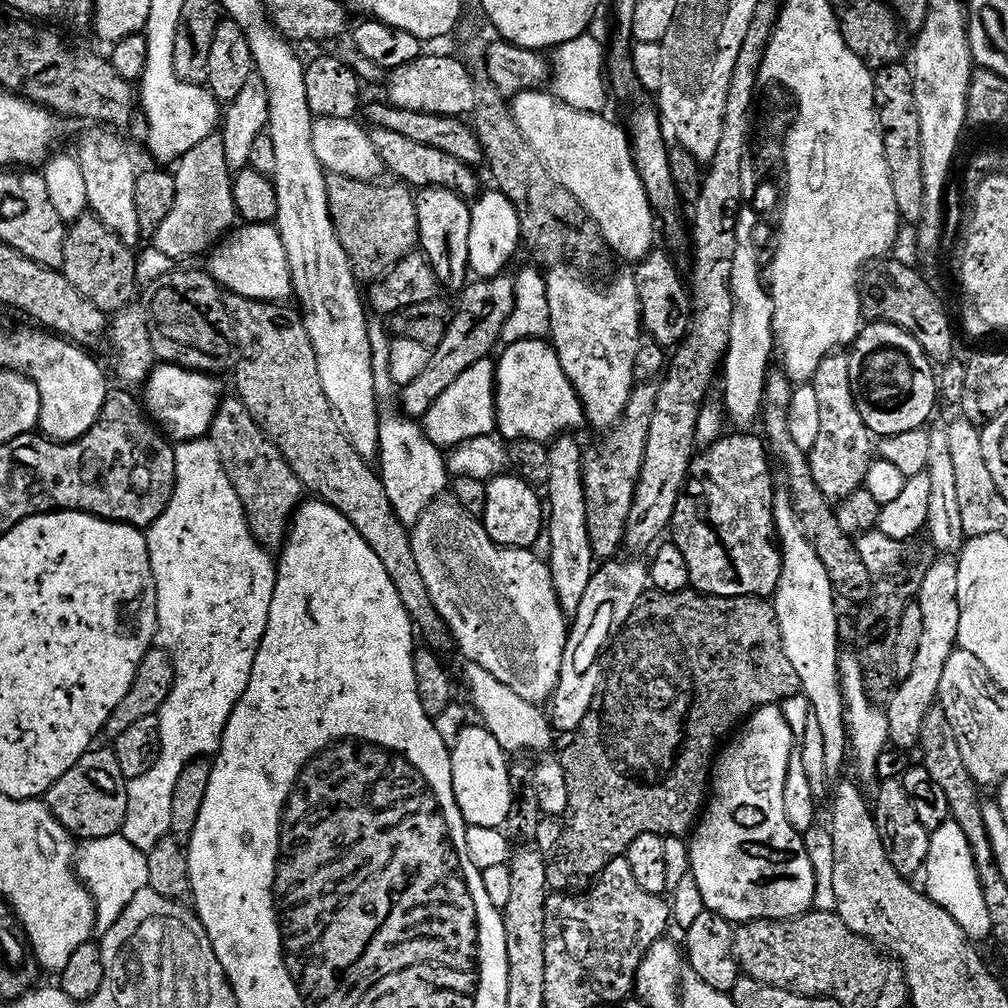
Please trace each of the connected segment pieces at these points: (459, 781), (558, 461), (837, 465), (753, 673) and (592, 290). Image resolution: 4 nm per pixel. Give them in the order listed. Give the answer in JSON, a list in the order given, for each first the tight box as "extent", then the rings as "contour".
[{"extent":[450,726,512,829],"contour":[[[477,726],[466,729],[456,744],[454,740],[450,751],[454,798],[458,802],[458,810],[462,810],[465,824],[503,829],[511,812],[512,794],[508,773],[510,760],[502,746],[498,746],[487,728]]]},{"extent":[546,434,597,617],"contour":[[[561,434],[551,441],[550,478],[546,485],[546,544],[548,540],[548,556],[546,563],[552,571],[554,590],[558,594],[558,602],[565,616],[575,617],[582,606],[582,598],[586,598],[586,586],[590,586],[590,578],[597,563],[596,556],[590,546],[590,530],[586,522],[586,490],[584,489],[585,449],[575,440],[575,435]]]},{"extent":[808,354,874,502],"contour":[[[833,354],[824,359],[810,383],[814,394],[818,394],[822,425],[814,441],[814,450],[808,453],[810,474],[814,474],[818,490],[822,490],[828,501],[839,502],[864,487],[864,479],[874,459],[874,437],[866,422],[862,422],[862,414],[858,414],[854,402],[847,355]]]},{"extent":[554,590,801,880],"contour":[[[685,590],[682,592],[658,592],[653,591],[651,593],[652,596],[648,596],[639,601],[629,611],[628,620],[624,623],[624,627],[620,629],[618,635],[613,639],[610,645],[610,651],[606,656],[606,667],[604,668],[604,678],[600,682],[600,689],[598,690],[598,694],[594,698],[594,702],[590,706],[590,710],[586,714],[587,720],[622,720],[622,722],[612,722],[610,724],[610,728],[614,728],[614,744],[610,742],[610,744],[594,744],[594,734],[592,734],[592,740],[588,742],[588,746],[584,748],[584,746],[580,746],[580,742],[578,742],[578,746],[576,743],[569,739],[567,743],[564,744],[564,753],[558,756],[560,761],[560,765],[562,766],[562,770],[566,774],[566,786],[570,790],[570,802],[568,803],[568,814],[563,817],[563,832],[561,834],[561,842],[560,847],[554,853],[554,868],[560,871],[560,876],[564,880],[572,880],[575,876],[592,876],[591,878],[599,877],[600,873],[604,871],[604,868],[607,864],[609,864],[614,858],[618,858],[619,856],[625,855],[628,851],[628,847],[630,846],[630,842],[634,842],[634,838],[639,838],[641,834],[658,834],[659,836],[683,836],[687,837],[689,833],[693,831],[694,825],[699,821],[702,815],[702,809],[706,804],[706,793],[710,788],[710,769],[714,764],[714,753],[717,751],[716,743],[719,742],[720,739],[723,738],[724,735],[727,734],[728,731],[731,730],[732,727],[737,724],[737,726],[743,725],[745,721],[747,721],[748,717],[752,715],[753,712],[757,712],[759,708],[770,708],[773,706],[783,705],[785,702],[783,700],[792,700],[795,696],[799,697],[801,695],[800,690],[800,679],[798,678],[798,674],[794,670],[794,666],[790,666],[790,658],[786,658],[786,650],[782,646],[782,634],[780,633],[780,627],[778,626],[778,618],[776,617],[776,605],[775,603],[769,602],[767,599],[761,598],[759,596],[705,596],[704,593],[698,592],[695,590]]]},{"extent":[547,266,642,430],"contour":[[[556,266],[547,273],[548,297],[550,298],[550,322],[552,331],[550,343],[556,349],[556,357],[572,384],[572,389],[584,404],[584,418],[589,425],[611,430],[622,418],[630,402],[630,394],[637,383],[634,378],[634,357],[642,339],[642,317],[640,314],[640,294],[636,277],[631,271],[616,276],[605,288],[591,284],[580,272],[568,266]]]}]

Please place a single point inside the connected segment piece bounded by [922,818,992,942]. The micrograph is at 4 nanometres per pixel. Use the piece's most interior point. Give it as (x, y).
(952, 879)

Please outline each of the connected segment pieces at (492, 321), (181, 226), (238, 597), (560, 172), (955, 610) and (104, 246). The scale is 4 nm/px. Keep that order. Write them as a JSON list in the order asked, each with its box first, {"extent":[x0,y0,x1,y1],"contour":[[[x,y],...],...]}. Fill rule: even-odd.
[{"extent":[398,274,516,418],"contour":[[[501,274],[491,278],[480,278],[469,283],[463,289],[464,305],[455,309],[450,326],[446,330],[446,338],[434,349],[430,362],[426,362],[426,370],[414,378],[414,382],[403,385],[398,392],[398,408],[409,418],[422,418],[474,366],[474,362],[489,359],[497,351],[496,344],[501,343],[500,335],[514,310],[516,282],[511,275]]]},{"extent":[154,134,238,262],"contour":[[[214,134],[198,142],[194,150],[180,157],[175,165],[174,175],[174,210],[170,210],[170,218],[166,218],[162,226],[158,226],[154,246],[162,254],[166,254],[166,258],[180,262],[190,259],[191,256],[200,256],[204,251],[207,253],[213,245],[229,235],[230,229],[237,223],[238,213],[232,193],[234,173],[226,162],[223,135]]]},{"extent":[75,439,277,932],"contour":[[[211,439],[186,440],[177,443],[175,449],[176,489],[168,509],[146,532],[152,577],[156,583],[155,643],[167,650],[176,667],[174,690],[170,690],[170,698],[158,713],[162,738],[160,757],[154,770],[146,770],[142,778],[128,782],[128,805],[122,834],[89,841],[79,849],[75,862],[77,876],[95,902],[97,929],[102,932],[121,917],[135,894],[148,887],[147,853],[172,831],[170,806],[174,806],[178,774],[195,760],[219,752],[230,714],[234,714],[234,706],[242,694],[246,694],[246,686],[250,686],[254,658],[266,634],[266,622],[270,622],[270,602],[276,585],[277,561],[273,553],[254,538],[242,502]]]},{"extent":[510,90,657,262],"contour":[[[544,90],[523,92],[521,96],[517,96],[511,101],[510,107],[518,130],[522,130],[522,134],[528,139],[530,146],[541,154],[546,153],[546,156],[546,150],[549,148],[547,159],[549,161],[557,159],[554,172],[557,182],[564,184],[566,190],[570,190],[574,194],[574,198],[578,198],[580,205],[588,211],[588,217],[600,227],[607,247],[609,244],[618,255],[625,256],[626,259],[632,260],[631,262],[639,262],[648,257],[657,247],[655,224],[657,221],[654,219],[652,203],[648,200],[644,183],[636,169],[636,163],[632,161],[632,145],[629,133],[625,129],[623,132],[614,121],[607,120],[607,115],[574,110],[569,104],[560,103],[555,95]],[[540,128],[552,128],[552,132],[545,134],[545,141],[540,140]],[[560,144],[572,148],[572,152],[560,156]]]},{"extent":[886,556,961,751],"contour":[[[950,556],[939,557],[928,570],[919,590],[916,603],[922,612],[922,637],[914,658],[913,669],[902,680],[886,704],[889,743],[899,751],[911,751],[919,745],[922,722],[939,699],[943,671],[950,654],[958,647],[958,622],[961,621],[960,595],[958,594],[957,561]]]},{"extent":[62,220,138,314],"contour":[[[81,220],[76,221],[67,229],[64,238],[64,267],[62,269],[64,277],[98,310],[106,314],[123,312],[125,308],[133,307],[138,291],[136,282],[136,261],[137,253],[124,245],[122,238],[114,238],[114,233],[99,220],[96,224],[98,228],[84,228]],[[96,232],[104,234],[104,240],[88,240],[86,234]]]}]

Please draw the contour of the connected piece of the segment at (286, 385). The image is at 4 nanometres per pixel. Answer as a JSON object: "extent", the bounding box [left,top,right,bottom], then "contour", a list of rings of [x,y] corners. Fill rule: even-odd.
{"extent":[224,294,454,654],"contour":[[[231,294],[225,295],[224,305],[228,307],[231,323],[234,325],[234,339],[238,349],[238,359],[234,365],[235,395],[247,406],[263,432],[276,443],[276,448],[286,458],[294,474],[298,474],[305,489],[313,497],[338,509],[352,523],[354,530],[362,534],[366,546],[370,546],[370,550],[378,554],[382,566],[386,566],[386,574],[390,574],[390,582],[394,582],[394,590],[398,590],[398,598],[402,598],[402,606],[406,606],[413,625],[419,631],[420,628],[424,631],[423,643],[433,652],[444,654],[448,647],[453,647],[454,641],[442,614],[438,614],[430,598],[430,590],[426,590],[422,570],[418,570],[409,525],[402,523],[394,506],[390,506],[390,498],[386,498],[386,486],[380,480],[379,471],[369,461],[363,460],[358,450],[354,450],[336,411],[330,406],[330,398],[326,398],[326,390],[322,390],[318,358],[314,354],[314,346],[310,342],[303,315],[295,307],[284,308],[288,306]]]}

